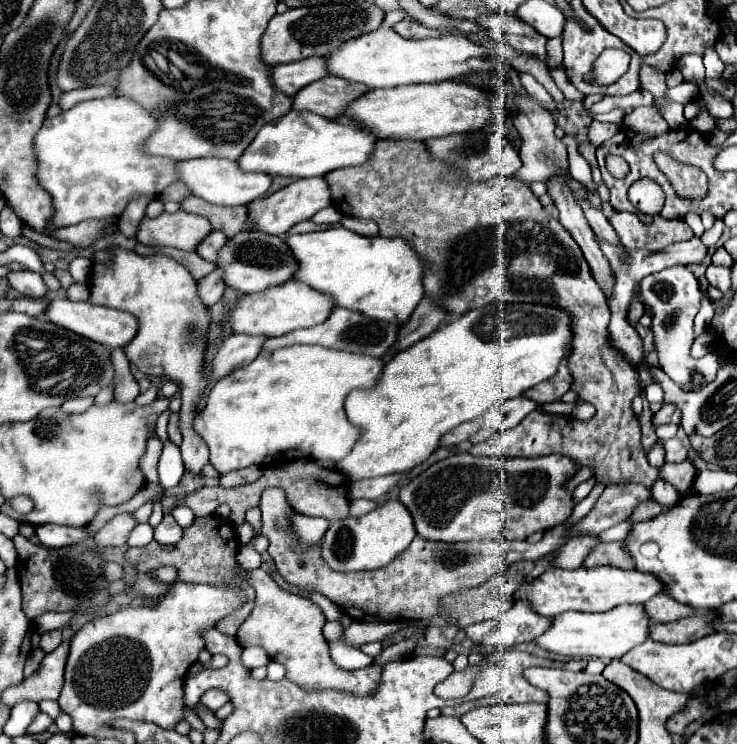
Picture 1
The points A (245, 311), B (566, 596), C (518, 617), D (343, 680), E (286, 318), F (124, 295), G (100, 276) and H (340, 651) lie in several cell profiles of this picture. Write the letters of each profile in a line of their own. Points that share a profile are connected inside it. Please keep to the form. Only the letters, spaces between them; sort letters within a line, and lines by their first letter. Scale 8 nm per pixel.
A E
B
C
D
F G
H

